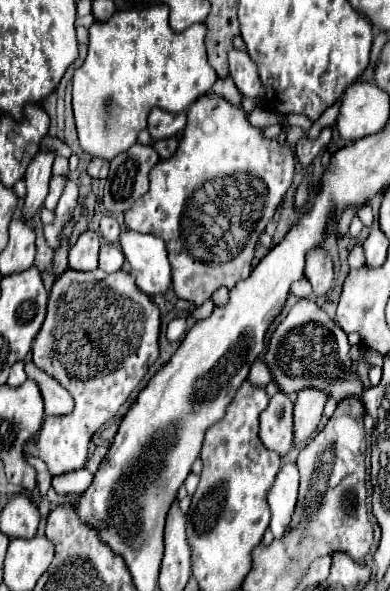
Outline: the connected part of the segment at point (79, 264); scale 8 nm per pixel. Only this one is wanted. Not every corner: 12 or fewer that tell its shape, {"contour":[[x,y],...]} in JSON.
{"contour":[[86,229],[70,247],[68,265],[76,271],[98,267],[100,235]]}

